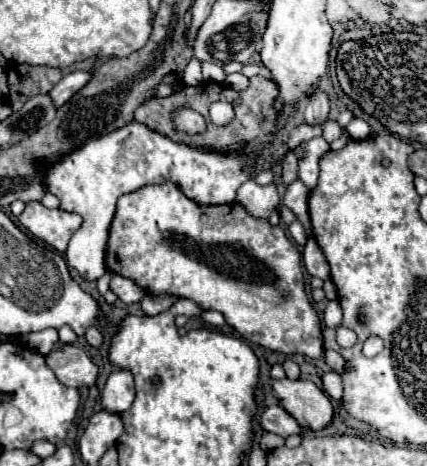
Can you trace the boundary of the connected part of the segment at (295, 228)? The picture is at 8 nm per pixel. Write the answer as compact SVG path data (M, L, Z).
M293 222L291 226L288 226L288 233L290 237L299 244L299 248L303 248L303 246L305 246L307 236L305 236L305 228L303 228L303 224L301 224L301 222Z

